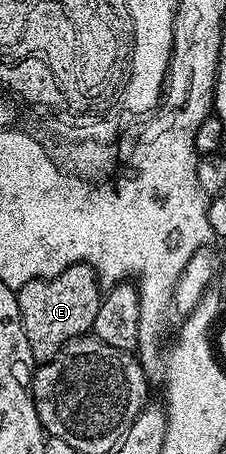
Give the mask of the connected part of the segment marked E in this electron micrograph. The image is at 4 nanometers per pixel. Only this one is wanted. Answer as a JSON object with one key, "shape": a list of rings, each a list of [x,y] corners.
{"shape":[[[71,265],[53,277],[39,277],[16,290],[18,311],[30,343],[32,360],[36,363],[53,361],[58,351],[70,339],[83,337],[91,330],[102,296],[102,285],[89,265]]]}

